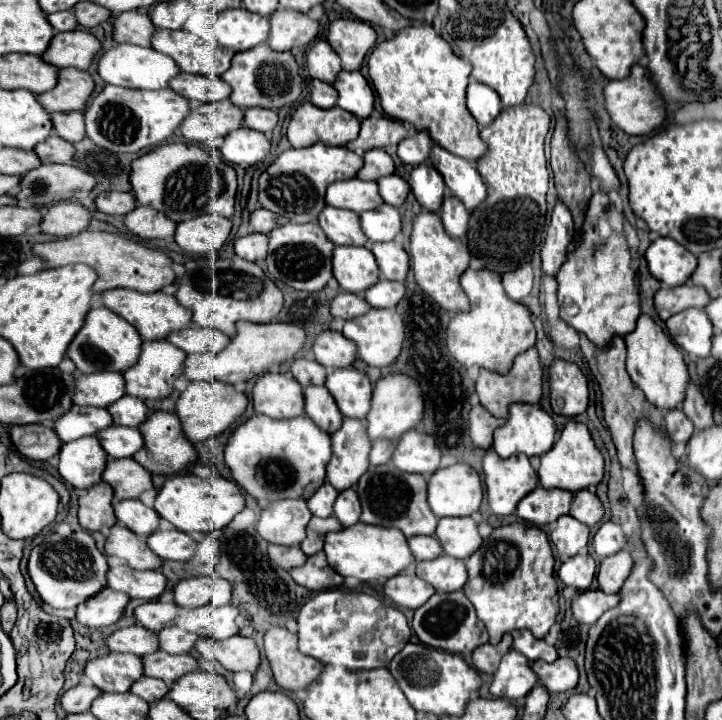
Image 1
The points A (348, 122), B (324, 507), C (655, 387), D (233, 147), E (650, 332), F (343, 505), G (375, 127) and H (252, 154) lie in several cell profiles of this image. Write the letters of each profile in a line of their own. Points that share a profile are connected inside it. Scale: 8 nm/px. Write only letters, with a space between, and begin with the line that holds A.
A
B
C E
D H
F
G

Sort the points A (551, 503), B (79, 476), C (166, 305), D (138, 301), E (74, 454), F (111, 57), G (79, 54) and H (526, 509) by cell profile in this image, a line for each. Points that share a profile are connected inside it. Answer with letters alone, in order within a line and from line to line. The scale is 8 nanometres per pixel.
A H
B E
C D
F
G

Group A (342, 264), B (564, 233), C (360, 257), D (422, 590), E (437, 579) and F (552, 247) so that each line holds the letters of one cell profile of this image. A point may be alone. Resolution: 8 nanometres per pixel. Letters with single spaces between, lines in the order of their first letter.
A C
B F
D
E

